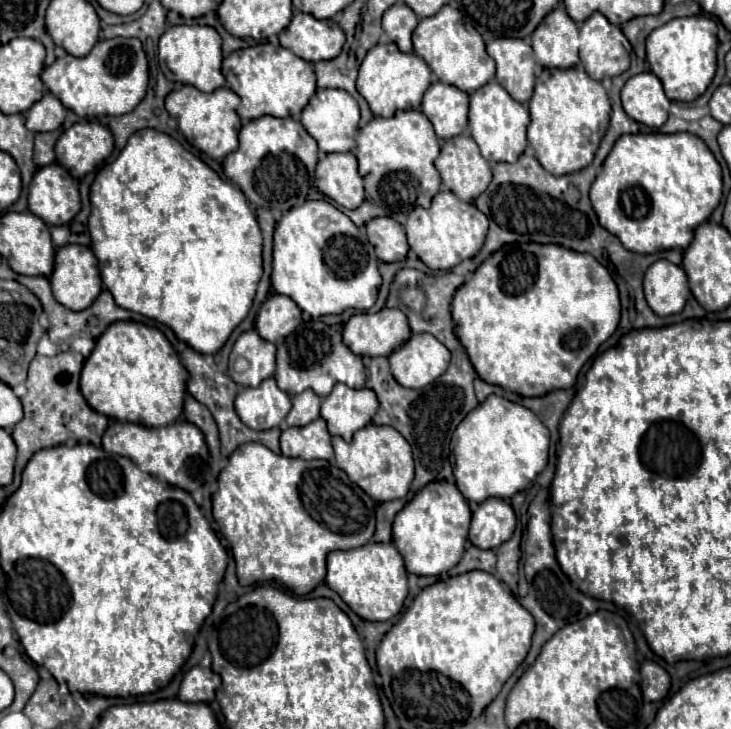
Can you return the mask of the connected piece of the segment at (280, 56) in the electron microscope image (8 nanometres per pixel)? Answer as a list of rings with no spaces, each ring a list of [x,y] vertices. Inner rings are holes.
[[[258,44],[232,52],[222,62],[222,74],[228,86],[240,96],[238,116],[242,120],[260,118],[262,114],[286,118],[302,112],[306,102],[316,92],[316,76],[310,62],[298,58],[292,50],[272,44]]]

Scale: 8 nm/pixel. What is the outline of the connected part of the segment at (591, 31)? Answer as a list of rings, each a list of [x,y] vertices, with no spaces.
[[[594,12],[580,28],[580,60],[590,78],[614,78],[628,70],[631,45],[619,27]]]

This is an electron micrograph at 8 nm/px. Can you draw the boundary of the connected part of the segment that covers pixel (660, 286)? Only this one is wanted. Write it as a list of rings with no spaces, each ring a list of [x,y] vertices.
[[[656,260],[644,274],[644,294],[658,316],[682,312],[690,296],[686,272],[668,260]]]

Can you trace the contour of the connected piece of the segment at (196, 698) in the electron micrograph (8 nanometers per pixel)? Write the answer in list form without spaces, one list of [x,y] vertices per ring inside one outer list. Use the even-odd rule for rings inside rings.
[[[194,666],[186,672],[178,690],[178,698],[184,702],[212,702],[218,686],[220,676],[216,672],[212,672],[210,668]]]

